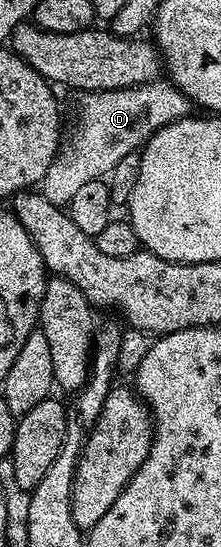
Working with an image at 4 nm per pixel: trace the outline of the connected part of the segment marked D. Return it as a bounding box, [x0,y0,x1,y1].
[40,80,192,207]

